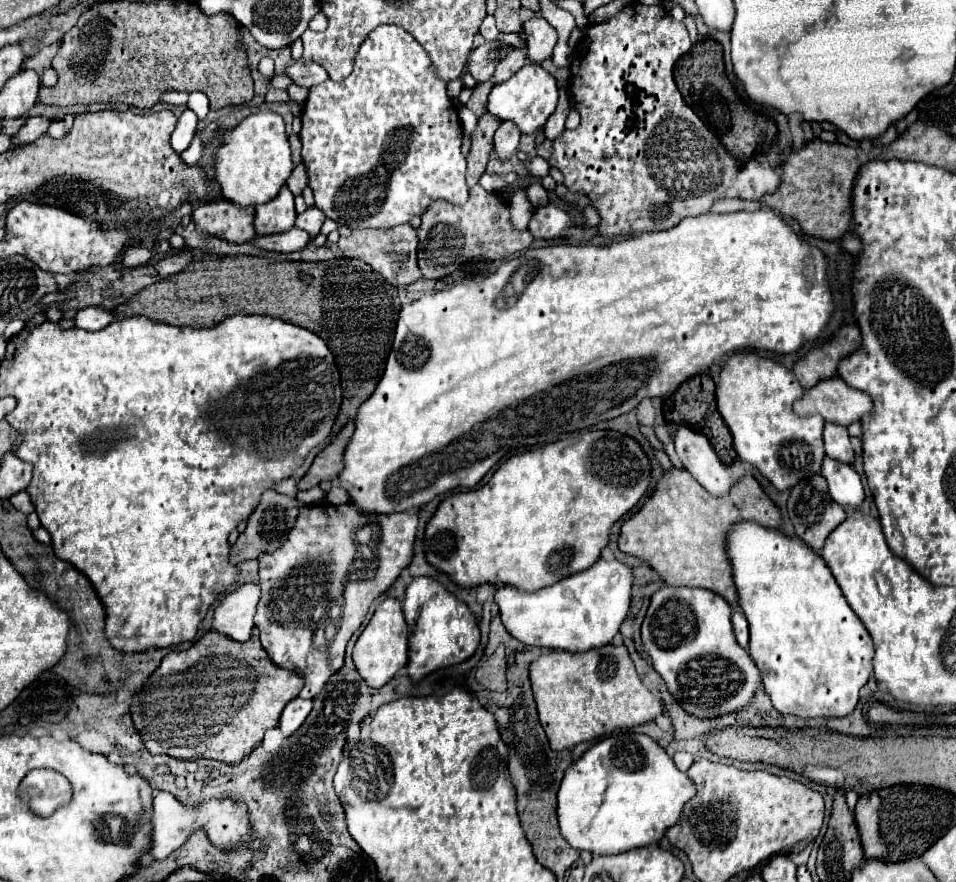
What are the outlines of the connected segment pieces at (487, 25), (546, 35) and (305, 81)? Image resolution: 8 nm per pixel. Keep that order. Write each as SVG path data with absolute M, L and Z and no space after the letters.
M487 15L487 17L483 19L481 29L479 29L479 35L481 35L483 39L495 39L495 37L499 35L499 31L497 31L497 27L495 27L495 19L493 19L491 15Z
M531 17L523 23L523 31L527 35L529 61L541 63L549 59L557 43L557 31L551 27L551 23L543 17Z
M291 61L291 65L287 67L287 75L293 79L295 85L301 85L301 87L315 87L319 83L323 83L329 75L327 71L319 65L319 63L313 63L313 61Z

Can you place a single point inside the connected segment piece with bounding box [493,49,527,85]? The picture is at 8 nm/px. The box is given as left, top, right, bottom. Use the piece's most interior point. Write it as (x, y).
(515, 60)

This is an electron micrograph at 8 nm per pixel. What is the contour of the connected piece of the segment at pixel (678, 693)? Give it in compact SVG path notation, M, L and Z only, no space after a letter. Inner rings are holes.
M661 587L641 625L641 641L675 701L697 719L715 719L747 707L759 689L761 671L739 647L731 629L733 609L709 589Z

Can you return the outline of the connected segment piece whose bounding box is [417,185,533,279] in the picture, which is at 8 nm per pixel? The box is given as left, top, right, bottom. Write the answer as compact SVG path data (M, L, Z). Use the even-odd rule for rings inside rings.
M481 185L469 189L469 201L465 205L451 205L445 201L435 201L423 215L419 233L419 267L423 277L441 279L453 273L463 261L485 257L485 259L503 259L519 251L529 249L533 237L529 231L517 231L509 223L509 205L499 195L487 193Z

